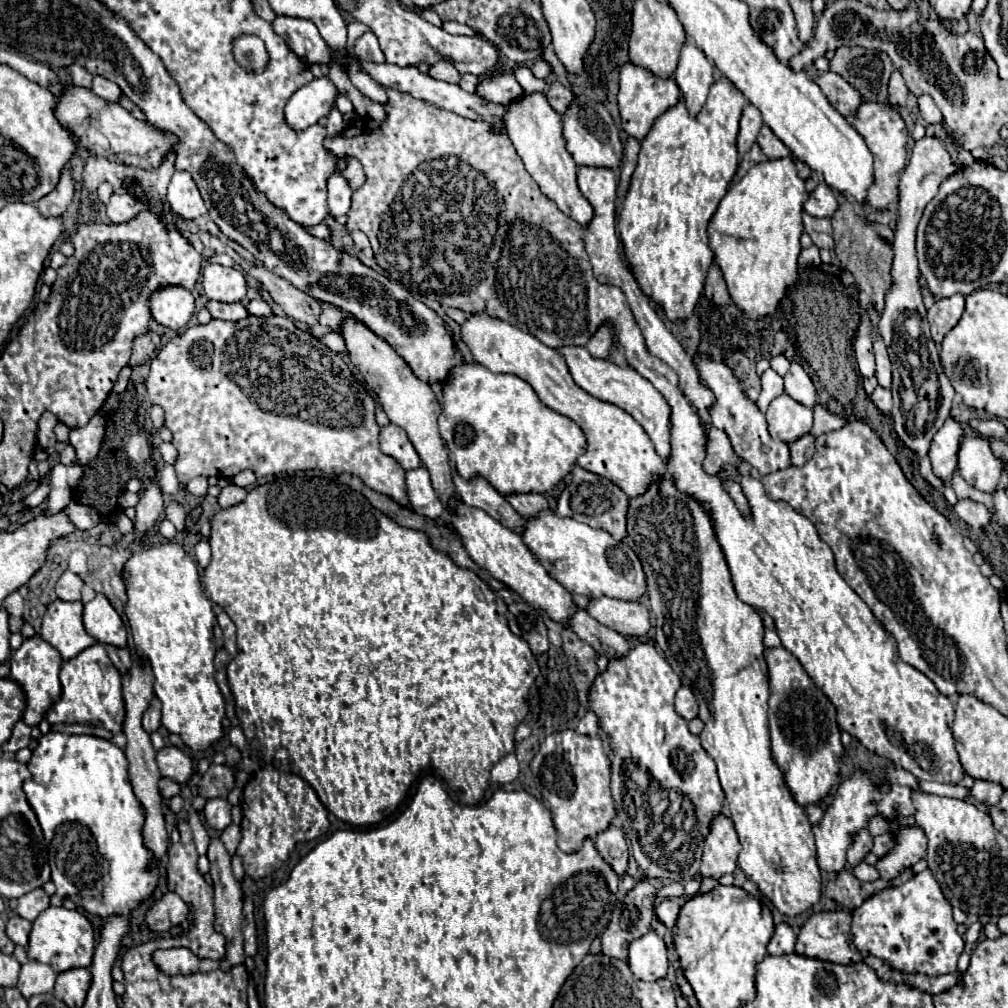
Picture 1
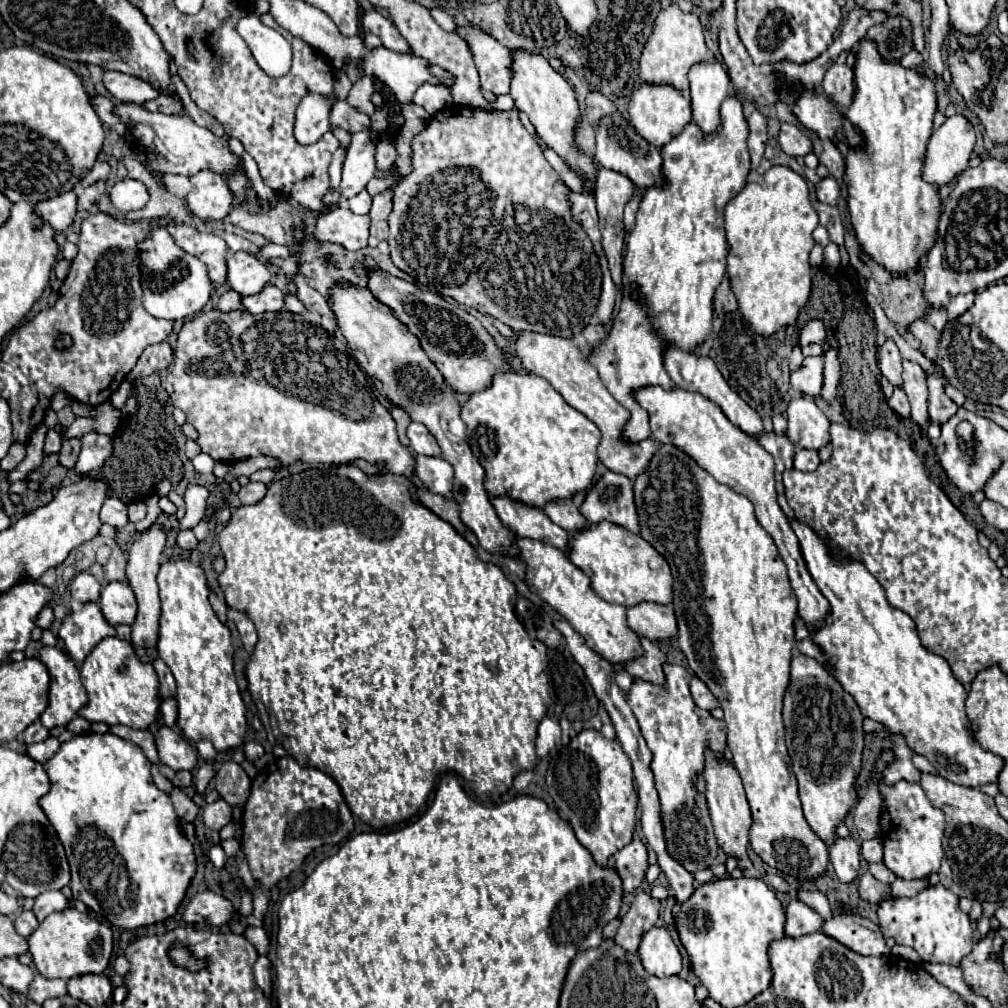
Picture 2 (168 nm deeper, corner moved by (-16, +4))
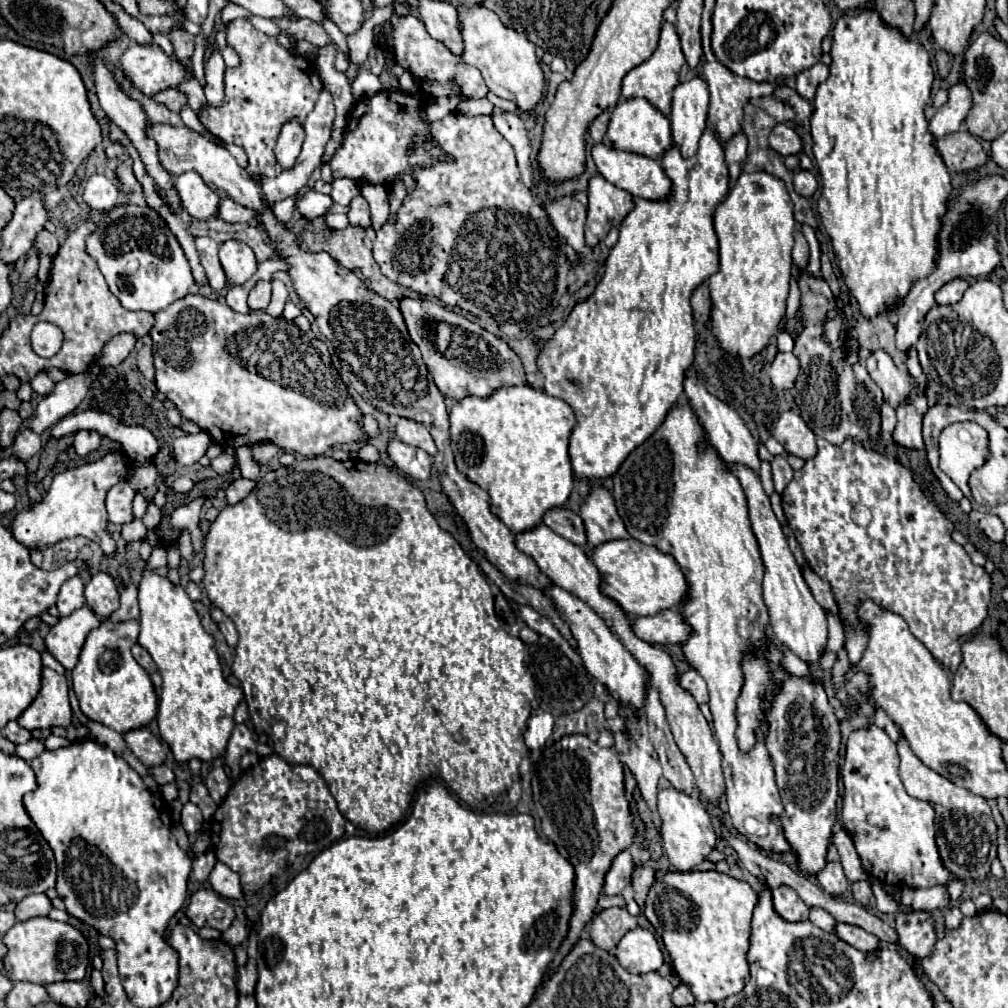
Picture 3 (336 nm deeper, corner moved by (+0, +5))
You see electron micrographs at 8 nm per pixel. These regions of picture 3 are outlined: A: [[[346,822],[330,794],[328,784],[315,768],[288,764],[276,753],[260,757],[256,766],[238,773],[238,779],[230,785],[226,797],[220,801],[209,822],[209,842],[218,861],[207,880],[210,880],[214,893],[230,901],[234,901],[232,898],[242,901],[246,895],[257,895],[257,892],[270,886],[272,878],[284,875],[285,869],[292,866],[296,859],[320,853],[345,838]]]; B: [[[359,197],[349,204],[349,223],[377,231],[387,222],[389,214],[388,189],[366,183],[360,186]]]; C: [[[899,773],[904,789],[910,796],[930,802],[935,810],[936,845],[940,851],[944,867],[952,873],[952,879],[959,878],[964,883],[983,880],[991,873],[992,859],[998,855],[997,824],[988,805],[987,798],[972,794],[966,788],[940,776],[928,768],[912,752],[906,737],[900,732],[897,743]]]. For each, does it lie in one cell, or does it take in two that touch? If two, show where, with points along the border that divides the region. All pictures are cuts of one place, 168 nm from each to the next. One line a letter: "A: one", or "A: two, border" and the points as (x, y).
A: two, border (218, 861), (222, 861), (238, 874), (240, 887), (244, 895)
B: two, border (360, 196), (367, 202), (371, 225)
C: one

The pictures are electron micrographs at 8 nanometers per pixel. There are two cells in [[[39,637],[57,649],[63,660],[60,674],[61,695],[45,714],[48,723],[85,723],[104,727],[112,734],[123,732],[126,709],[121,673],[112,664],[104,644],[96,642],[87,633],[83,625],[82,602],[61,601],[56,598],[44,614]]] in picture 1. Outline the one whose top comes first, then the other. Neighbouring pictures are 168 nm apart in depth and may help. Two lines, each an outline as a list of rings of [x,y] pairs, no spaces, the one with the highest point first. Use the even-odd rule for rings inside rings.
[[[56,598],[50,603],[42,619],[39,637],[60,652],[63,662],[77,657],[96,643],[83,625],[83,604],[80,600],[71,602]]]
[[[96,642],[80,652],[77,657],[63,662],[60,678],[61,695],[57,703],[54,703],[45,714],[48,723],[51,725],[85,723],[104,727],[112,734],[123,732],[126,709],[122,677],[108,657],[103,643]]]

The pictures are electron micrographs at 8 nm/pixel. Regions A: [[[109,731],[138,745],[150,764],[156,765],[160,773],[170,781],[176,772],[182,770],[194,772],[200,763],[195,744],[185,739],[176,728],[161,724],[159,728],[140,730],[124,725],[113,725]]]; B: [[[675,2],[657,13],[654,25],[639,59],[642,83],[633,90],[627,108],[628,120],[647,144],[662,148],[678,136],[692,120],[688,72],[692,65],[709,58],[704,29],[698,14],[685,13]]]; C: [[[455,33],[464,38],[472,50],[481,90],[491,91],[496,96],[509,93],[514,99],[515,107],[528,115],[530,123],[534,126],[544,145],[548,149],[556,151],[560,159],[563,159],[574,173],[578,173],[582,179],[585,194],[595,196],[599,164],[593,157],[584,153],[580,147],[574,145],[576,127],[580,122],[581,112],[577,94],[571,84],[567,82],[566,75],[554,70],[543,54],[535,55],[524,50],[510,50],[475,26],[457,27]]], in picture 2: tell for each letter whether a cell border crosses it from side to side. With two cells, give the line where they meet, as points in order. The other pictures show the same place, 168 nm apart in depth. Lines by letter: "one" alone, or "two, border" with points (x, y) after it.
A: two, border (153, 729), (158, 758), (170, 769), (176, 771)
B: two, border (642, 82), (665, 82), (687, 93)
C: two, border (514, 51), (511, 60), (509, 92)

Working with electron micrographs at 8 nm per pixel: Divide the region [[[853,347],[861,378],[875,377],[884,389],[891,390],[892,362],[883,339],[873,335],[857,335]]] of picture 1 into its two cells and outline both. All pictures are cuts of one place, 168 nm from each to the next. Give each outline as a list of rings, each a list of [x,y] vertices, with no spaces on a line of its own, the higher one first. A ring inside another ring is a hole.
[[[857,335],[854,341],[855,360],[858,363],[861,378],[875,377],[875,351],[873,335]]]
[[[876,337],[873,348],[875,351],[875,379],[884,389],[891,390],[893,380],[892,362],[883,339]]]

